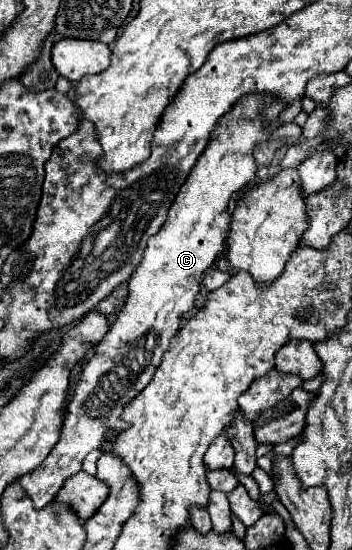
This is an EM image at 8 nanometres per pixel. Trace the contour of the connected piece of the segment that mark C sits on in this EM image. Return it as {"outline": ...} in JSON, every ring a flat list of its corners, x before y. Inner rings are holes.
{"outline":[[251,94,241,98,241,102,221,118,213,142,209,142,185,186,181,186,161,230,149,238,143,260,131,274,125,306,117,314,107,336,95,346,95,356,85,362,77,378,59,442,33,474,19,478,19,484,33,500,35,508,43,508,55,498,63,482,81,470,83,458,91,450,107,444,109,432,125,430,125,426,129,426,121,418,123,408,151,382,161,364,161,356,177,336,183,314,193,308,205,272,225,248,229,232,227,204,233,192,243,190,255,180,257,164,253,148,261,142,269,142,271,132,281,126,279,120,271,124,271,130,263,126,263,106,267,106,263,96]]}

